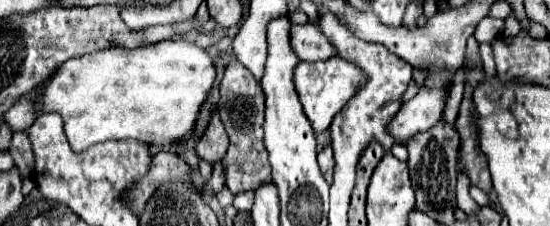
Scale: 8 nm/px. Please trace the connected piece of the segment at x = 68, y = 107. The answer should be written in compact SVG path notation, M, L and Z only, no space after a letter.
M169 39L137 49L109 47L67 59L53 73L53 77L39 85L33 107L37 115L59 113L63 117L65 133L73 151L83 151L109 139L137 139L147 145L167 145L191 133L199 115L199 107L205 101L213 81L215 67L211 57L203 47L189 41Z

